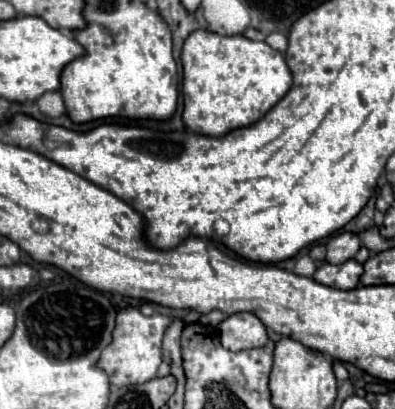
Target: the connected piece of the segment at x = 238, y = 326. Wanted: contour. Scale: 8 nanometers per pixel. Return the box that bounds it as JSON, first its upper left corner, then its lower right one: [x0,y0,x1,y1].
[218,313,268,351]

